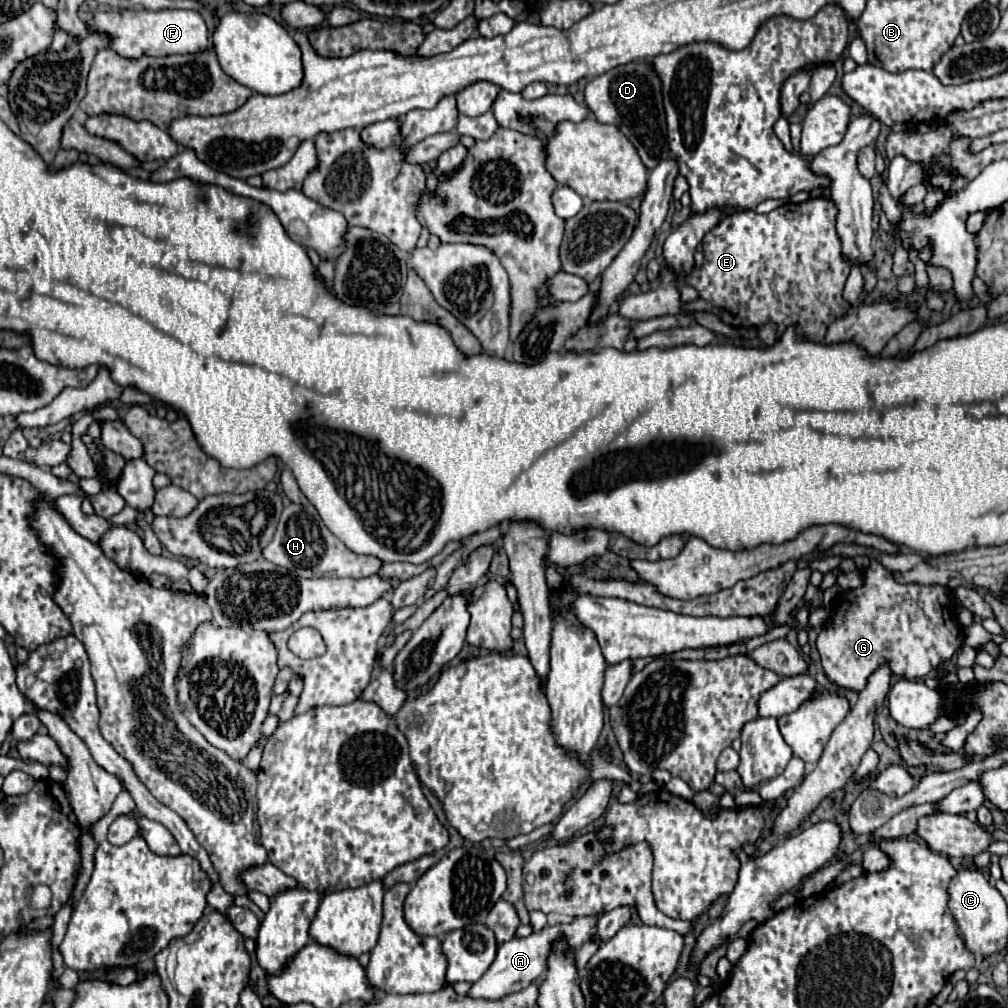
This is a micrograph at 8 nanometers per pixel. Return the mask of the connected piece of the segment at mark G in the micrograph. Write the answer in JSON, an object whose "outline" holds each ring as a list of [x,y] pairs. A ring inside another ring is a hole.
{"outline":[[[870,560],[868,568],[862,570],[862,586],[856,590],[850,590],[840,598],[840,602],[834,608],[834,614],[830,622],[822,628],[818,634],[816,646],[822,658],[822,668],[826,676],[850,690],[864,690],[870,674],[878,670],[882,664],[888,664],[892,674],[906,678],[906,680],[920,680],[928,676],[930,672],[942,668],[952,660],[952,656],[960,650],[964,634],[956,618],[954,600],[946,586],[924,586],[924,584],[900,584],[896,578],[886,570],[878,560]]]}

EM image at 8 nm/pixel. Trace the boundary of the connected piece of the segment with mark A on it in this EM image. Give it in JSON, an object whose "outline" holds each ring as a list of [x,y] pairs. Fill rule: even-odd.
{"outline":[[[582,916],[582,918],[574,918],[574,922],[570,922],[570,924],[546,926],[542,932],[532,932],[528,938],[514,938],[510,942],[500,944],[496,960],[484,972],[484,976],[478,982],[472,984],[468,996],[470,998],[480,998],[480,1000],[498,1000],[498,998],[506,998],[506,996],[510,996],[518,990],[524,990],[526,986],[530,986],[530,982],[534,982],[538,976],[542,976],[546,972],[546,958],[550,954],[552,942],[556,938],[566,936],[570,948],[578,950],[582,946],[582,942],[592,938],[594,922],[596,922],[594,916]]]}

